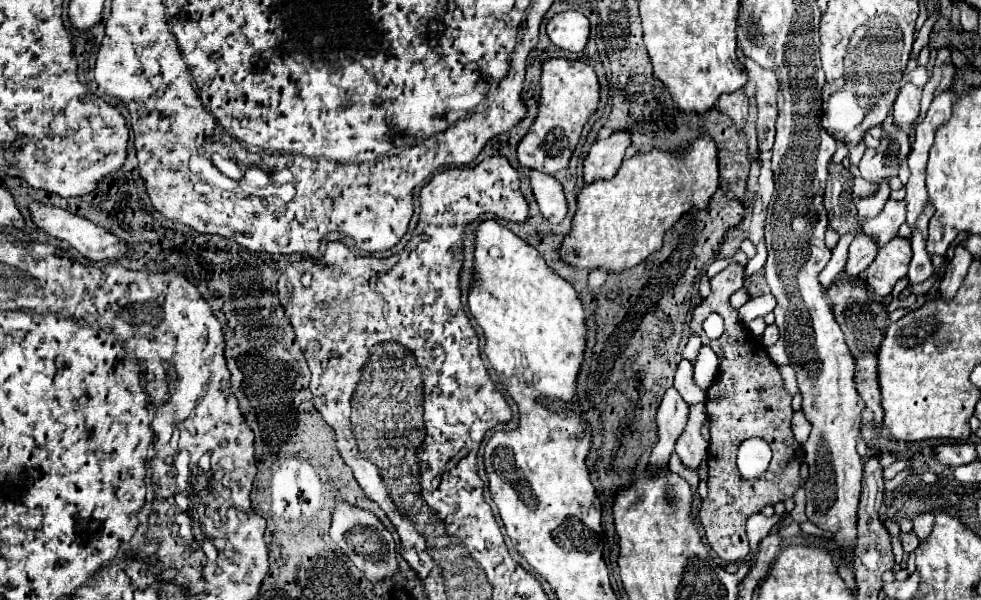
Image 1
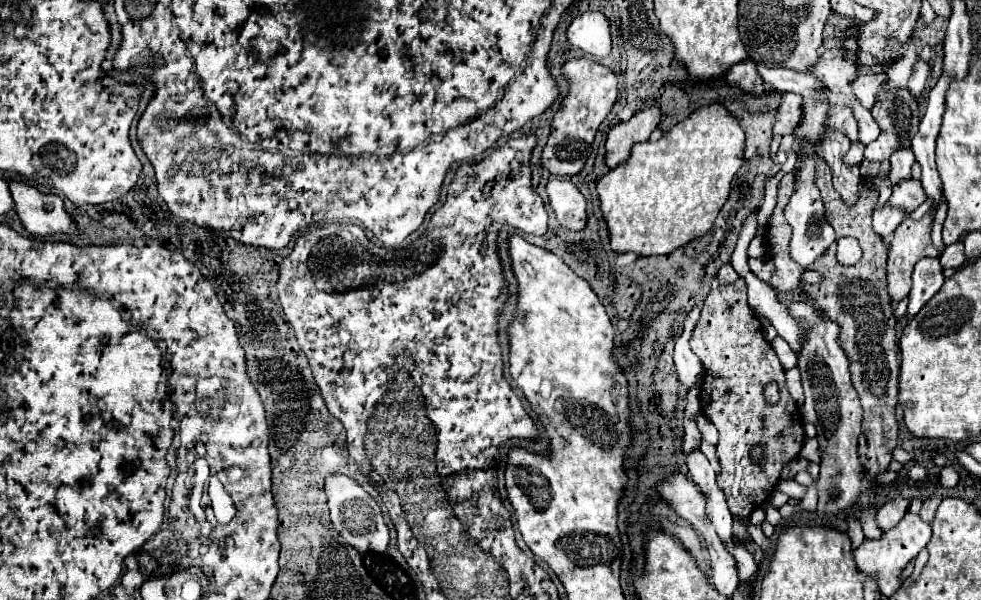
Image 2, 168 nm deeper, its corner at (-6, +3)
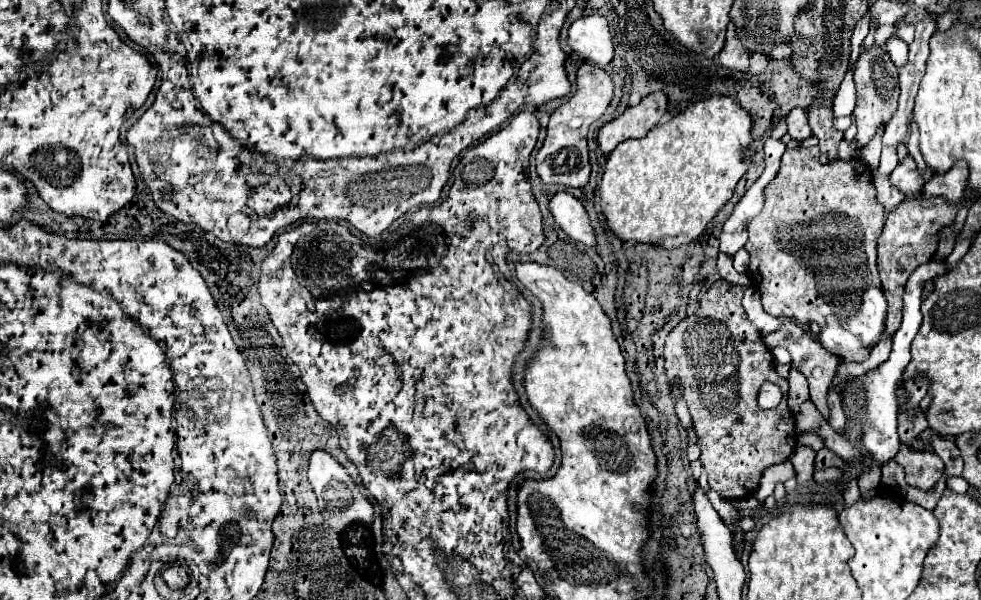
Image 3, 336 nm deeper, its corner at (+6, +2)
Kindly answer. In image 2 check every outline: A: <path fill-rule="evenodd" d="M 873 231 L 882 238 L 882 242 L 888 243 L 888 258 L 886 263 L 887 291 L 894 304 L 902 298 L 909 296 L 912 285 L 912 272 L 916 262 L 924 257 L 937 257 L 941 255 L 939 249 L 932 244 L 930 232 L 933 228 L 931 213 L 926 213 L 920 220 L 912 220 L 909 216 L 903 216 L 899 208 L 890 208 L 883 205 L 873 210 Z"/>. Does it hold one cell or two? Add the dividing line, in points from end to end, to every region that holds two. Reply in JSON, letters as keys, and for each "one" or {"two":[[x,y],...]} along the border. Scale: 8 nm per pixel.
{"A":{"two":[[905,216],[890,235],[888,242]]}}

